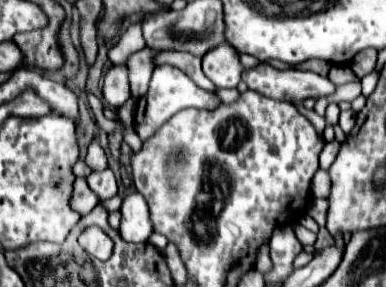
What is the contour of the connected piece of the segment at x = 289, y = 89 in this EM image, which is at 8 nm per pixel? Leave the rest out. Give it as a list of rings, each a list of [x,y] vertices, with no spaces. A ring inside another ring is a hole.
[[[261,63],[255,69],[245,69],[243,81],[249,85],[249,89],[281,101],[301,103],[307,97],[319,99],[335,93],[335,85],[327,77],[313,71],[277,71],[267,63]]]

